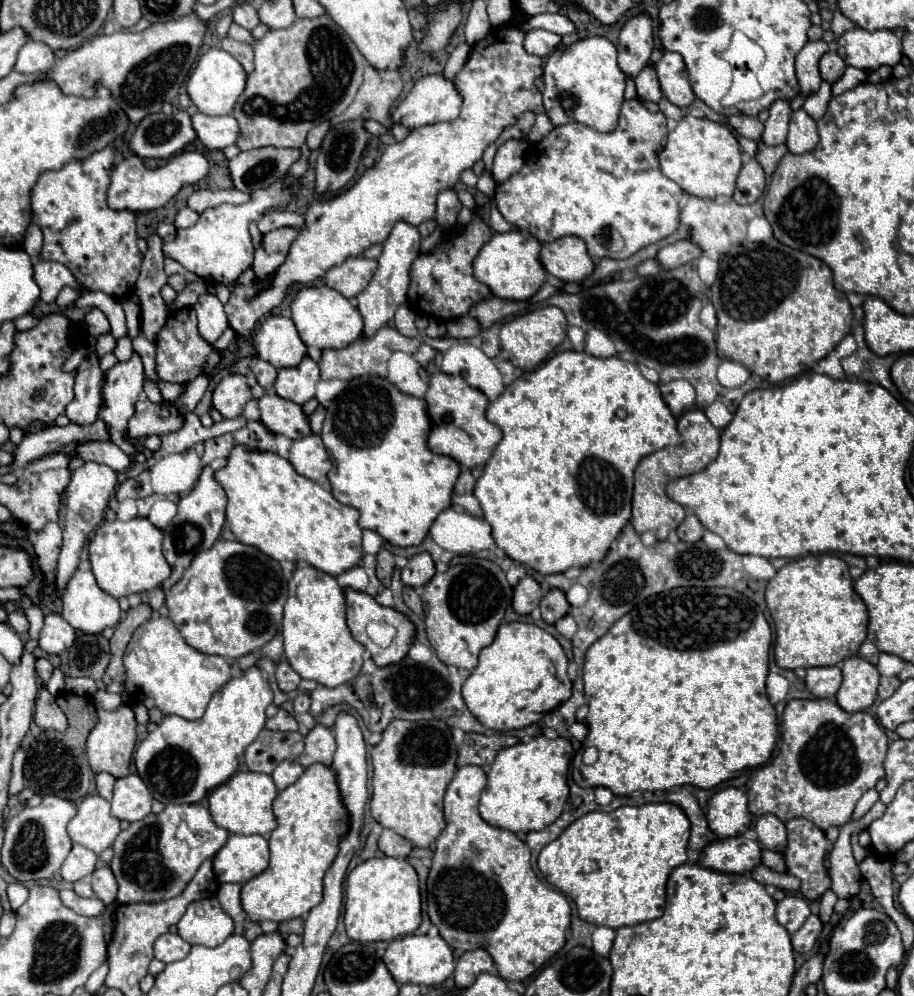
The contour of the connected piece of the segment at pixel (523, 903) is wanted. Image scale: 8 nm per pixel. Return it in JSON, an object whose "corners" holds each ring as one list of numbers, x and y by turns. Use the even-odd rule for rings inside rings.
{"corners":[[463,766,457,770,457,774,453,776,447,792,445,792,445,830,439,834,437,838,437,848,435,848,435,856,433,856,433,864,431,864,431,870,429,870,429,878,427,878,427,914,431,918,431,922,439,928,439,934,443,936,443,940,451,946,451,948,461,948,461,950,475,950,475,948,485,948,493,962,497,964,497,970,499,970,499,976,503,980,527,980,531,974,535,974,553,954,557,954,563,944,565,944,565,934,567,934,567,928,571,924,571,906,567,902,564,894,561,894,559,890,553,890,549,886,545,886,537,876,535,872,531,870,531,852,529,852,529,846,525,842,521,842,513,832,509,830,503,830,503,828,495,828,495,826,489,826,481,816,479,816,479,796,483,792,487,784,487,776,485,772,479,768,479,766]]}

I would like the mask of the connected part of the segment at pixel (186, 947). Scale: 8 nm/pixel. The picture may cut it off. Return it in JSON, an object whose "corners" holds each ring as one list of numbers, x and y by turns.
{"corners":[[161,934,155,944,153,944,153,950,155,950,155,958,169,964,169,962,177,962,177,960,183,960,189,950,191,950,191,944,185,942,179,934]]}

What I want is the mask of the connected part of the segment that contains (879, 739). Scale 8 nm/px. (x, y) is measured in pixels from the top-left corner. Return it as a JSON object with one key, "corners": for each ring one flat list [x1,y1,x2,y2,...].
{"corners":[[825,698,789,700,781,722,779,752,769,764,757,768,747,786,749,810,755,816,775,814,783,822,807,818,821,830,843,826,851,820,859,798,885,776,885,754,887,736,871,714,849,714]]}

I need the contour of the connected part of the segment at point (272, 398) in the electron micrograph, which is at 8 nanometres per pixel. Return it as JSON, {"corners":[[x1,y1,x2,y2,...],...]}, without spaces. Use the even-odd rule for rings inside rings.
{"corners":[[263,394,259,398,261,424,265,424,275,434,285,434,291,440,311,434,309,420,299,404,285,400,277,394]]}

